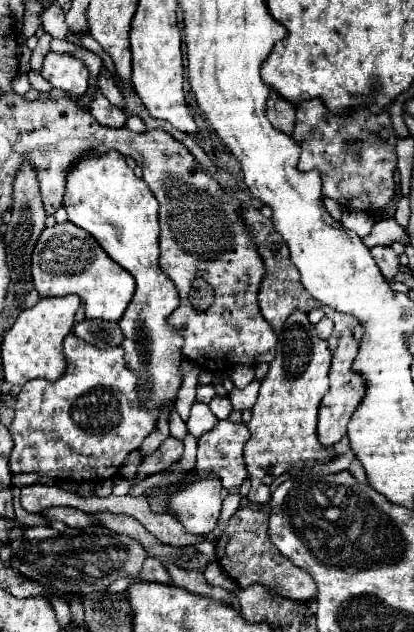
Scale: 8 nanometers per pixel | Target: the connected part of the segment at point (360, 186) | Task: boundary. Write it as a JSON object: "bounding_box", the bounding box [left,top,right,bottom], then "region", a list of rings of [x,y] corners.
{"bounding_box":[292,98,396,214],"region":[[[314,98],[300,102],[296,114],[298,120],[292,136],[302,148],[298,170],[318,170],[324,196],[336,200],[346,210],[362,210],[368,214],[378,212],[396,196],[396,134],[388,112],[374,116],[368,110],[356,110],[346,116],[334,116],[322,100]]]}

